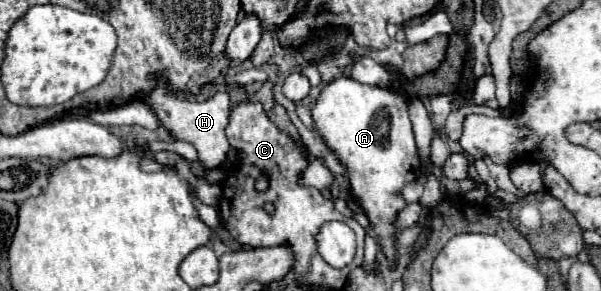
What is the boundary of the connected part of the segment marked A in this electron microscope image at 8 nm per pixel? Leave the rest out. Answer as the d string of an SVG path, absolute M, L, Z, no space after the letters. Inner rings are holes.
M337 77L321 89L311 113L327 147L337 153L349 171L351 191L373 223L371 235L377 237L385 255L393 259L397 253L393 219L405 207L405 201L397 193L403 185L421 177L407 99L389 87L363 85L353 77Z

